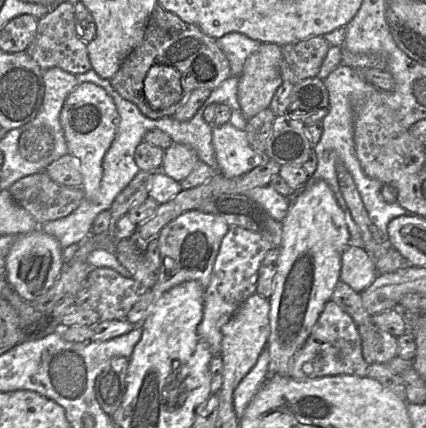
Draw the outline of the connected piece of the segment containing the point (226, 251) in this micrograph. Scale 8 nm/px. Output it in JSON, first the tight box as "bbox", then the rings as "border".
{"bbox":[197,226,271,354],"border":[[[230,226],[223,237],[211,272],[210,283],[204,291],[203,317],[197,326],[198,336],[209,345],[213,354],[221,354],[222,327],[231,319],[239,306],[256,292],[258,269],[271,248],[271,244],[259,234],[239,226]]]}

